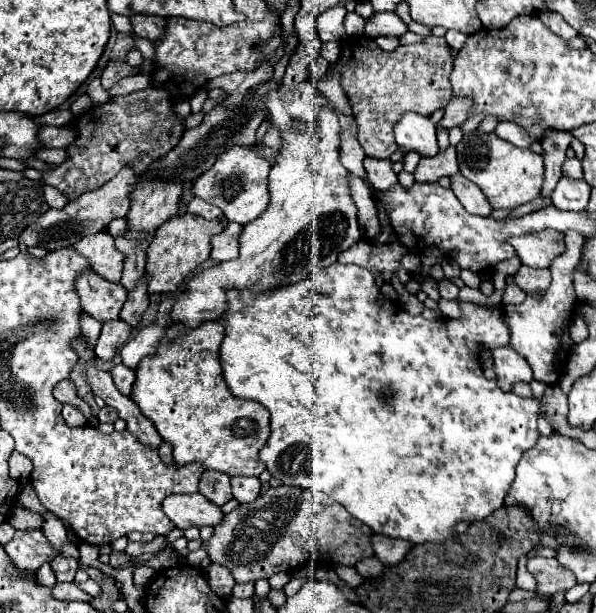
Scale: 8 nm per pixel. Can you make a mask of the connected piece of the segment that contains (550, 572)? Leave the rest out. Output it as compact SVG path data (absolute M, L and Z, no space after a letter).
M531 557L527 561L527 569L537 579L537 593L541 595L553 595L557 591L567 591L577 583L575 575L563 565L559 565L557 559Z

